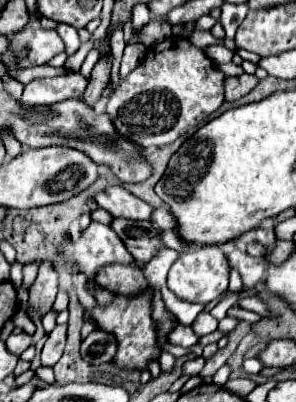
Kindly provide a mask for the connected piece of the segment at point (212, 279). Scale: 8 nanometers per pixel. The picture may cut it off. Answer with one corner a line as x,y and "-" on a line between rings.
162,230
162,240
166,248
184,250
168,273
168,289
174,291
176,297
180,297
182,301
206,305
208,301
218,299
224,291
228,290
229,271
227,271
227,265
225,267
225,254
221,248
214,248
219,246
212,245
203,248
188,244
176,231
172,230

